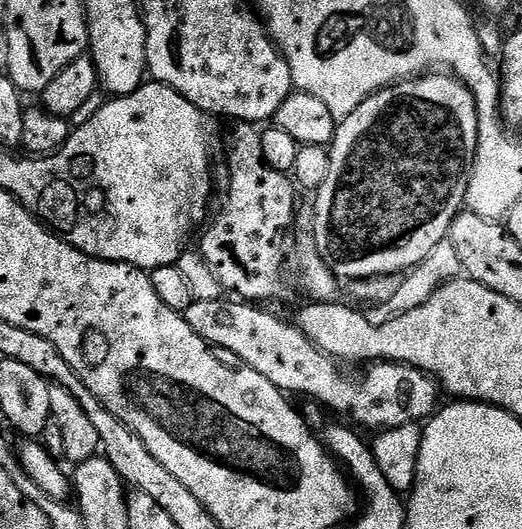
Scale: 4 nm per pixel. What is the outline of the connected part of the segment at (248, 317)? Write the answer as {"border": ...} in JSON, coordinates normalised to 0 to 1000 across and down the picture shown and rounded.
{"border":[[[454,563],[372,567],[370,577],[351,595],[358,616],[366,616],[366,624],[381,631],[381,639],[389,639],[400,652],[425,665],[450,669],[450,677],[458,677],[475,696],[489,699],[489,707],[504,707],[504,715],[511,715],[519,730],[527,730],[542,743],[559,745],[563,750],[565,747],[607,749],[609,760],[625,764],[634,777],[669,779],[670,790],[678,794],[674,800],[686,811],[774,809],[793,798],[820,796],[822,788],[839,777],[841,726],[820,703],[805,703],[787,688],[751,684],[709,686],[697,699],[686,701],[692,703],[686,711],[674,711],[669,703],[653,703],[655,690],[642,684],[636,673],[625,673],[623,667],[613,665],[577,629],[567,611],[552,612],[550,607],[536,605],[527,592],[506,590],[500,582],[506,580],[485,571],[464,571]]]}

